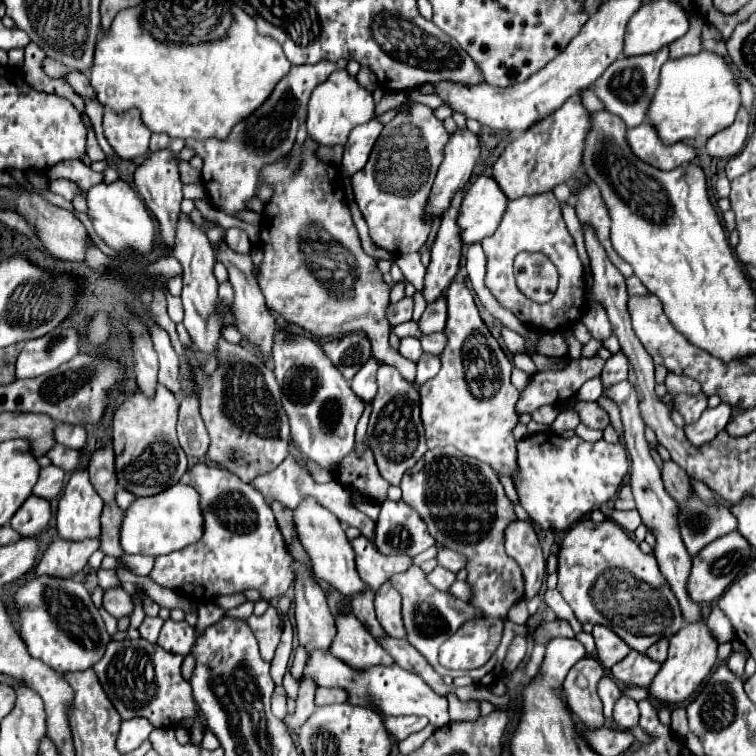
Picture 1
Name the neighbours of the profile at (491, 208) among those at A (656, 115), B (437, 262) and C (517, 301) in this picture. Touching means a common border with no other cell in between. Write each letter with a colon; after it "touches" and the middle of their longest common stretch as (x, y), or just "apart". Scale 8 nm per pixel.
A: apart
B: touches (460, 209)
C: touches (499, 224)

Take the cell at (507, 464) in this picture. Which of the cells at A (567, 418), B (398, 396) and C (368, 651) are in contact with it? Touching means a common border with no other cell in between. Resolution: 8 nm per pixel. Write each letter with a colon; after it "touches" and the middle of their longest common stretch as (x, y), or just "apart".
A: apart
B: touches (421, 418)
C: apart

